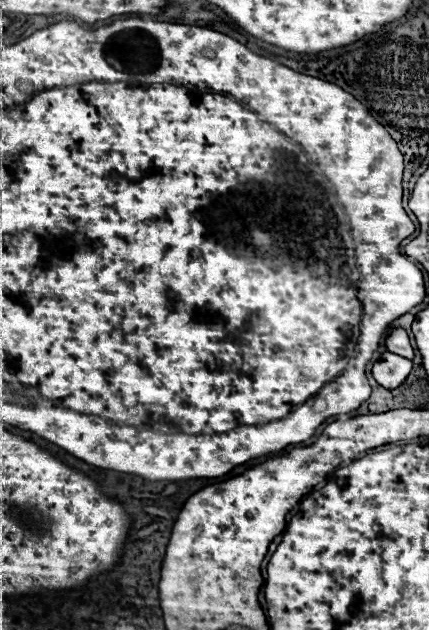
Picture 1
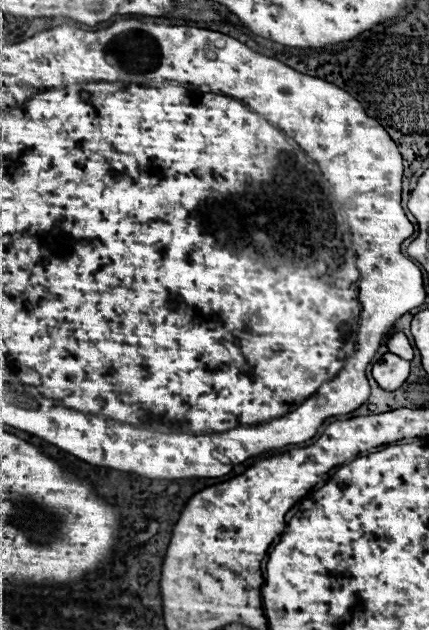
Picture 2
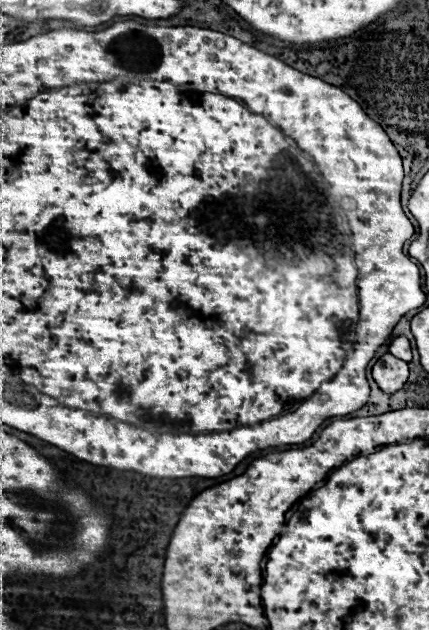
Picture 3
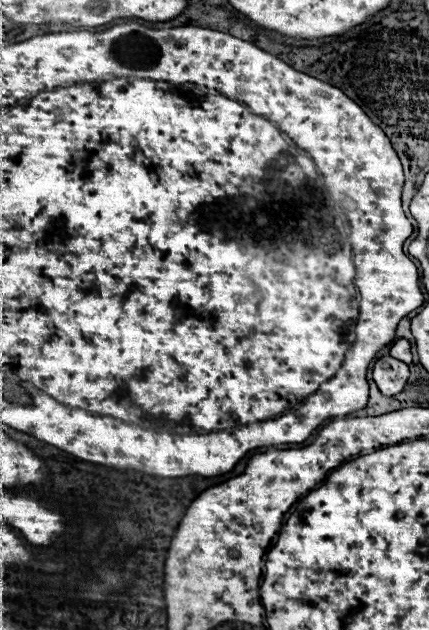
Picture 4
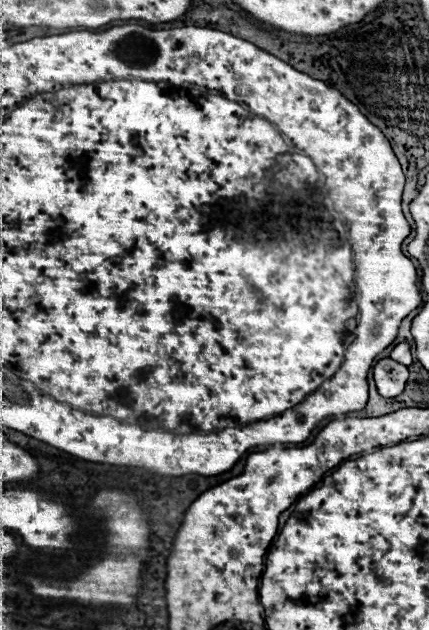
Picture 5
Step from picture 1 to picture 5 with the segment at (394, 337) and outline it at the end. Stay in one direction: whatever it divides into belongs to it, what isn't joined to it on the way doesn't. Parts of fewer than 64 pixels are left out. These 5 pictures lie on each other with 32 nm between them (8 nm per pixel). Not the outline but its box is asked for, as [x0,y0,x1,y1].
[390,342,412,366]

